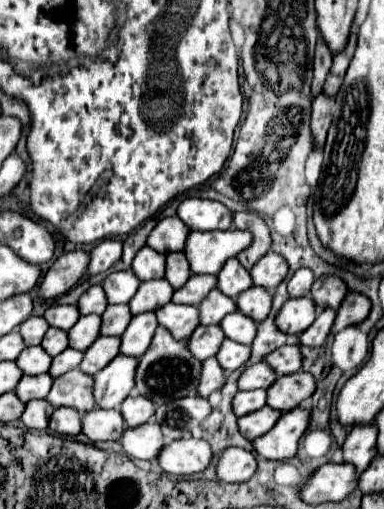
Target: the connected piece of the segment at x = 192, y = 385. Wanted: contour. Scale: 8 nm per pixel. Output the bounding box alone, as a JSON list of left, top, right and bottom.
[136,327,202,405]

